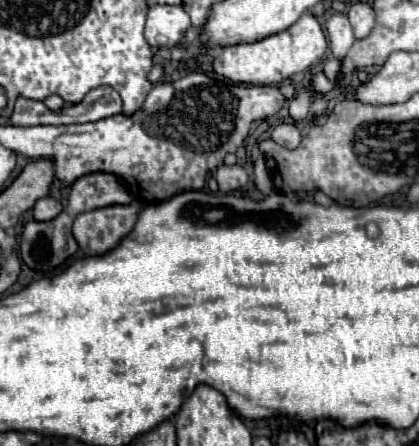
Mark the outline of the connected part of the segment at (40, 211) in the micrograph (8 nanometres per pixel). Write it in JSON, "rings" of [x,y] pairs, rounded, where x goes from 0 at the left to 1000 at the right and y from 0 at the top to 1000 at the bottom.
{"rings":[[[124,439],[95,444],[95,448],[81,457],[81,489],[95,493],[95,498],[124,493],[124,489],[134,489],[143,475],[148,475],[148,457],[143,457],[138,448],[129,448]]]}

